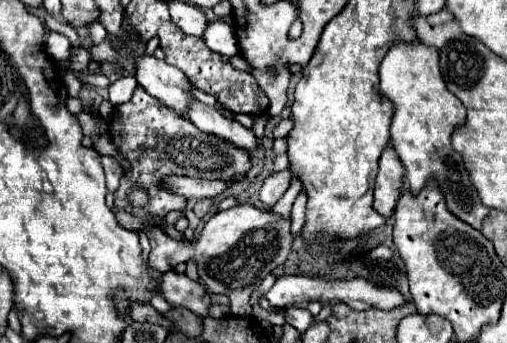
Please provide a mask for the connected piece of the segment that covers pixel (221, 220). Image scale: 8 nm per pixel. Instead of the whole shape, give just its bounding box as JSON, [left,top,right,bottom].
[115,203,293,315]

